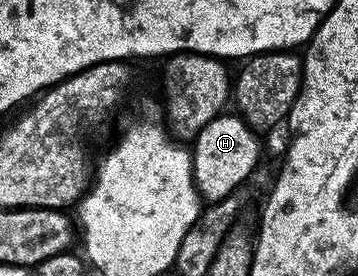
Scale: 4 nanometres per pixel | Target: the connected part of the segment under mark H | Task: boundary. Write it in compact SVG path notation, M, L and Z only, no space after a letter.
M225 111L210 119L206 127L197 131L190 145L192 178L205 202L221 201L233 196L236 188L251 175L260 161L260 141L257 130L250 128L244 118L235 112Z

